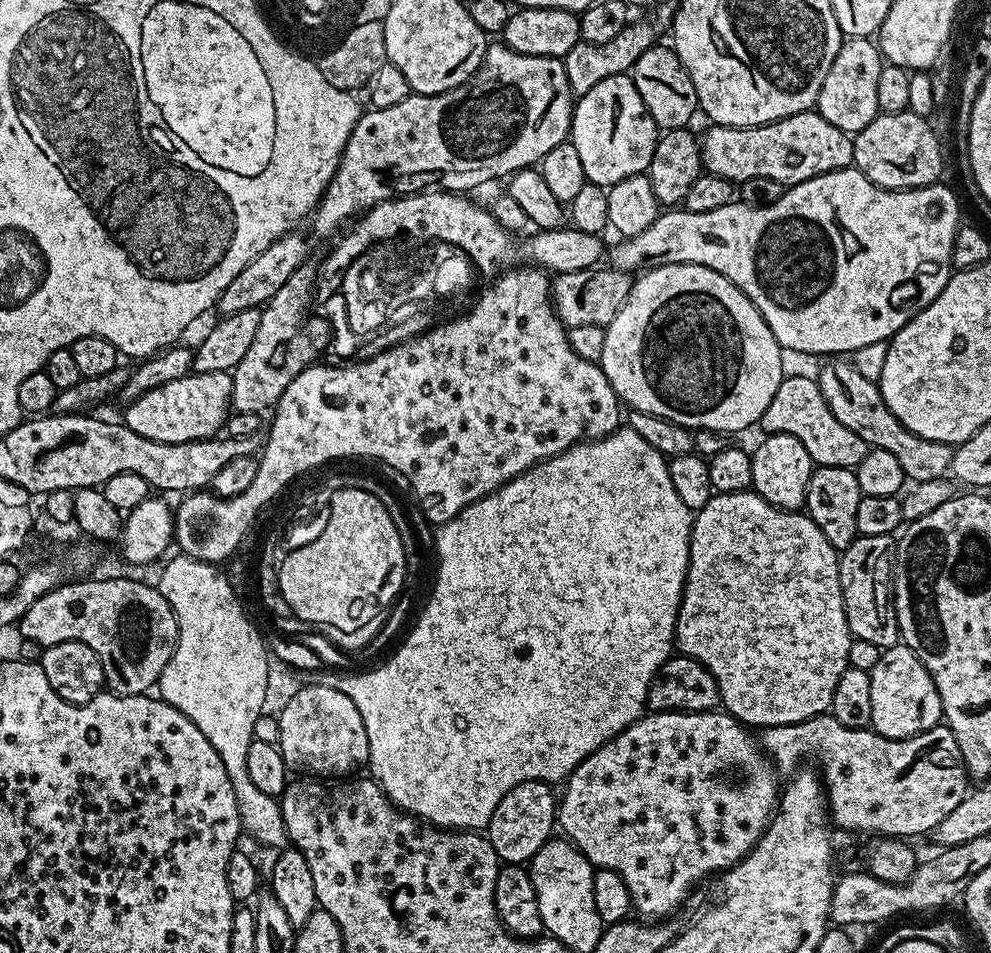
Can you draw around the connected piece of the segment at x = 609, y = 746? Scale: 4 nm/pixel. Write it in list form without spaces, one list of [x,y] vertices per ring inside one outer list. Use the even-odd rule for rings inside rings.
[[[727,710],[714,712],[652,712],[635,720],[626,730],[619,732],[610,742],[603,744],[590,754],[568,776],[563,785],[564,796],[558,800],[558,828],[577,850],[592,863],[593,869],[614,870],[626,882],[626,890],[632,899],[632,907],[644,918],[668,918],[671,912],[687,898],[692,887],[711,872],[723,874],[733,868],[764,835],[777,807],[782,791],[781,781],[776,781],[778,769],[760,746],[759,739]]]

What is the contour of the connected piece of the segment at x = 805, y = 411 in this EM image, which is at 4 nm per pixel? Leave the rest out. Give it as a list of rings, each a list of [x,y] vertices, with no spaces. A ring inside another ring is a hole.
[[[785,375],[784,380],[774,390],[774,398],[770,398],[770,406],[758,421],[761,433],[773,436],[774,434],[790,434],[806,446],[806,454],[810,454],[813,465],[822,468],[850,468],[856,469],[866,458],[870,446],[854,430],[846,430],[834,414],[830,414],[830,406],[826,406],[826,398],[822,398],[822,390],[815,379],[808,376]]]

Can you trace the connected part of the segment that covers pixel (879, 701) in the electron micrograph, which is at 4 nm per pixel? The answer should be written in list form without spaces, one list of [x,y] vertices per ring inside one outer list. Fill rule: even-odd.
[[[897,642],[893,648],[885,648],[874,666],[870,678],[871,731],[891,740],[905,740],[937,727],[944,720],[942,698],[918,657]]]

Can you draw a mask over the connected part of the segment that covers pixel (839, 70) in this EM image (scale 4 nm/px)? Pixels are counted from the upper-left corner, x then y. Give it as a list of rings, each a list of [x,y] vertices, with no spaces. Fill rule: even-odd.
[[[848,38],[843,41],[834,54],[834,62],[830,62],[830,70],[822,82],[822,90],[818,90],[814,108],[830,126],[838,126],[838,130],[855,134],[866,130],[870,122],[880,112],[878,106],[878,74],[882,67],[879,47],[868,38]]]

